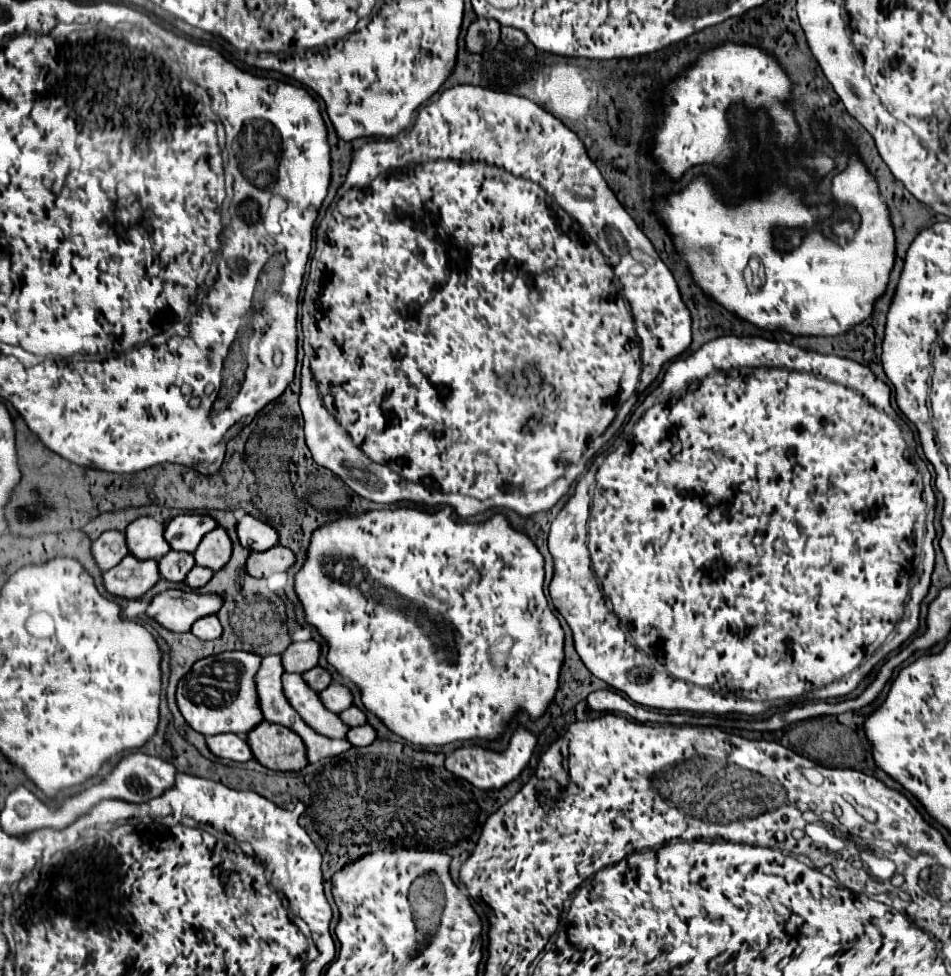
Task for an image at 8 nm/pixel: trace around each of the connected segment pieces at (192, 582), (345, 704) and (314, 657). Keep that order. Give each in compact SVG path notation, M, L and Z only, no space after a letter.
M192 567L190 573L186 575L184 583L186 583L190 589L200 589L200 587L204 587L204 585L210 581L210 577L212 577L210 569L204 569L204 567Z
M328 685L318 697L326 709L332 709L332 713L340 713L352 705L352 693L344 685Z
M302 641L292 643L282 653L282 667L286 673L304 673L316 667L320 657L320 645L316 641Z

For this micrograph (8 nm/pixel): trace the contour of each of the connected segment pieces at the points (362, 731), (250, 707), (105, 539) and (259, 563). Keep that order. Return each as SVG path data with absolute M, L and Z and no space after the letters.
M360 725L360 727L352 727L346 733L346 739L350 739L352 747L366 747L376 739L376 731L370 725Z
M226 651L196 661L176 687L176 705L186 723L202 735L236 733L246 737L254 725L262 723L262 711L254 689L254 673L260 667L260 659L262 657L246 651Z
M104 531L92 543L92 553L94 553L96 565L102 571L112 569L114 565L118 565L128 555L128 547L126 547L124 533L122 531Z
M270 547L268 551L262 553L254 553L250 551L250 557L246 559L246 573L250 573L250 577L270 577L272 573L278 571L286 571L290 565L294 565L294 553L286 547Z

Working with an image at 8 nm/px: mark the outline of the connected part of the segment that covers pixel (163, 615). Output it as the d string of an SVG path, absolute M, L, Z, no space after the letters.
M168 589L158 593L146 607L146 615L174 633L190 631L192 623L204 615L212 615L222 607L222 599L214 595L198 595L194 591Z

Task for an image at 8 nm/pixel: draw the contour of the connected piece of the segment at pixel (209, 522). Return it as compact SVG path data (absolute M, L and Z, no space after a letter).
M178 515L164 527L166 543L172 551L194 553L202 537L216 529L216 521L208 515Z

